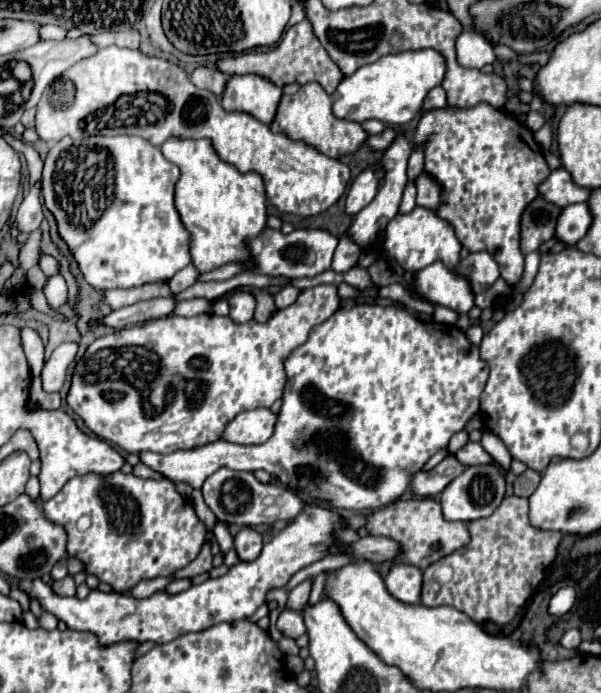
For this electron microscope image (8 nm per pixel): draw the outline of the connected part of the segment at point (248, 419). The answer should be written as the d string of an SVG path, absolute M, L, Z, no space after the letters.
M252 409L240 413L232 423L228 423L228 429L224 431L224 441L240 443L240 445L258 445L266 443L276 427L278 415L270 409Z

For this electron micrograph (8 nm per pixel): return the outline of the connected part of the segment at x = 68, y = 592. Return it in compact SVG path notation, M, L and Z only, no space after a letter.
M66 575L66 577L60 579L60 581L54 581L54 583L52 583L52 589L54 589L54 593L58 593L58 595L66 595L66 597L76 595L76 583L74 583L72 575Z

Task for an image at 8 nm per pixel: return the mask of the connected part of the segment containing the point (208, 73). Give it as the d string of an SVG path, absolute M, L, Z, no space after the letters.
M196 67L192 73L190 73L190 81L200 87L200 89L208 89L212 93L216 93L220 97L222 89L224 89L224 81L226 81L226 75L220 73L218 69L210 69L210 67Z

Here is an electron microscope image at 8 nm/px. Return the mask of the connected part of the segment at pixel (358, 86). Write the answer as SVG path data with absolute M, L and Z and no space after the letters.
M436 49L384 55L374 63L362 65L352 75L342 77L342 81L336 87L332 103L334 117L356 123L378 119L388 125L404 125L420 111L426 93L442 83L444 73L446 73L446 59Z

